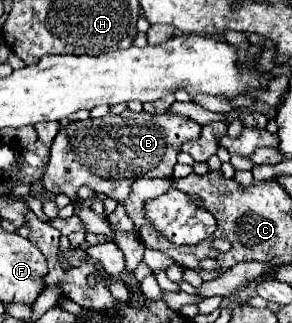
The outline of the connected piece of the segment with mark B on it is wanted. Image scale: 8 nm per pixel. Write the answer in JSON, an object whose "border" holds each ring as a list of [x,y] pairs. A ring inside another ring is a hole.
{"border":[[[124,111],[122,115],[68,123],[52,143],[42,183],[50,193],[64,193],[72,201],[82,185],[108,197],[126,197],[138,177],[172,177],[182,143],[198,139],[200,131],[202,127],[188,117],[174,113],[150,115],[144,111]]]}

